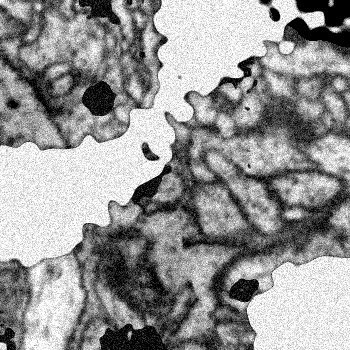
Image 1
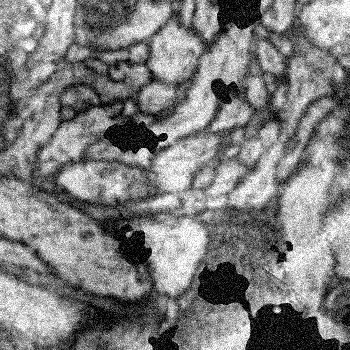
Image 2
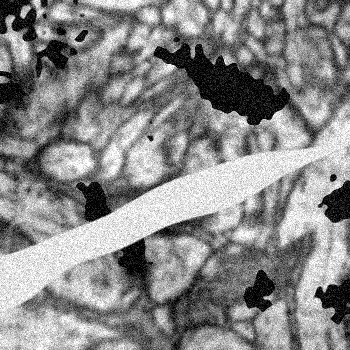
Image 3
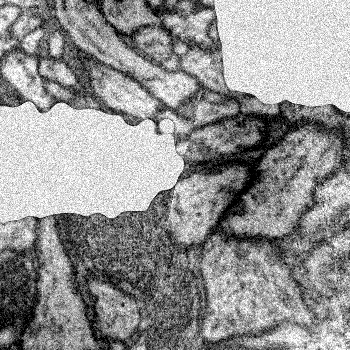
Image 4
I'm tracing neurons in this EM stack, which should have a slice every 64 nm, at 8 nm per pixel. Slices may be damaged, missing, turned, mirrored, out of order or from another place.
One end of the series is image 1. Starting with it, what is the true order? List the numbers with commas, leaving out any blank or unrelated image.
1, 3, 2, 4

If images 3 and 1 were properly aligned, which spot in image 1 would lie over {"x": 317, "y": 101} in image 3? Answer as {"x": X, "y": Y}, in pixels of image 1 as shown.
{"x": 46, "y": 88}

